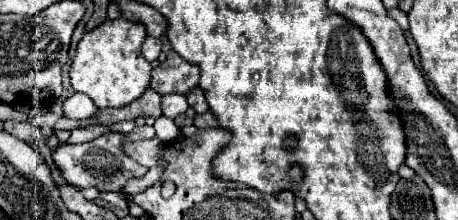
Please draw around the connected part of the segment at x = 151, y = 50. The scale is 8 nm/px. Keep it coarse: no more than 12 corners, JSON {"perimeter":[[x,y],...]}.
{"perimeter":[[147,37],[141,55],[155,61],[161,53],[161,41]]}

